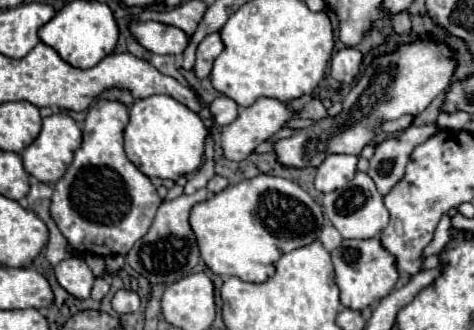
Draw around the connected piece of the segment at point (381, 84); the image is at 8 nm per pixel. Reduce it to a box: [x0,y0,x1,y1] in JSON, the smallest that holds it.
[276,36,454,168]

